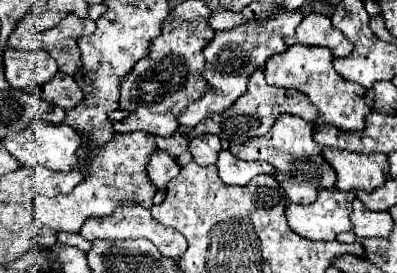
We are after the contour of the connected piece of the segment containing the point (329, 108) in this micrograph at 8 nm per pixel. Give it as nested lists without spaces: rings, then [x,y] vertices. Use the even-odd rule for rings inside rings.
[[[289,46],[283,54],[275,54],[265,64],[265,80],[271,86],[295,88],[309,96],[309,100],[319,108],[325,124],[335,124],[339,130],[363,130],[365,116],[373,106],[373,90],[361,88],[355,82],[343,80],[333,68],[333,54],[321,46]]]

